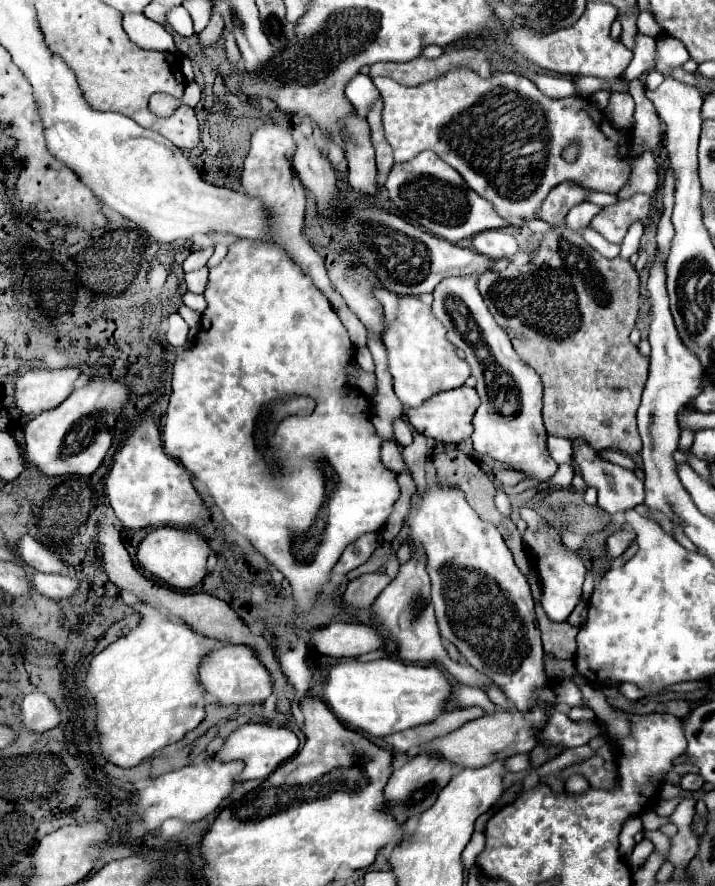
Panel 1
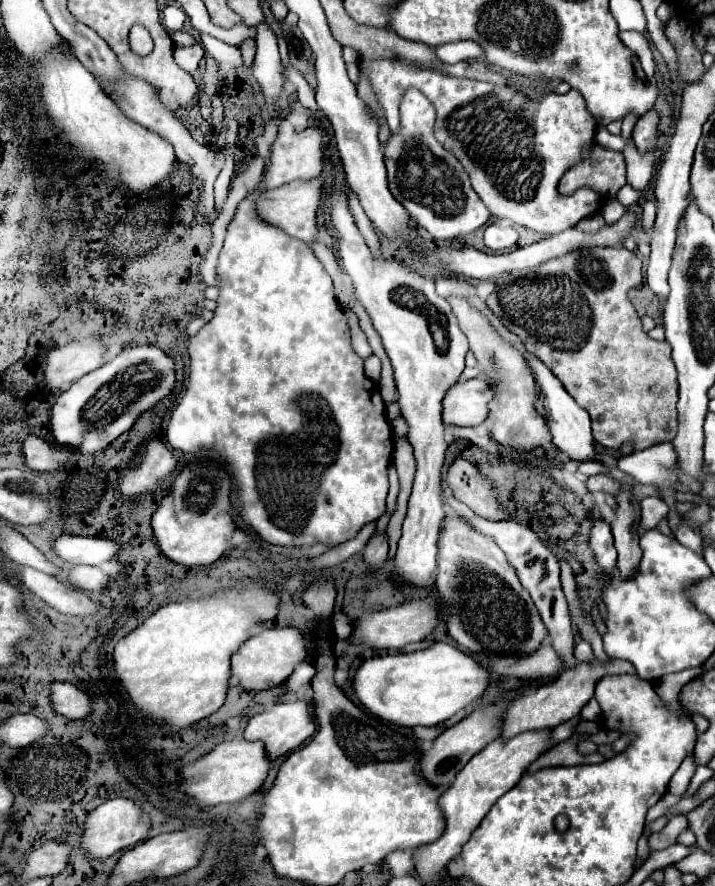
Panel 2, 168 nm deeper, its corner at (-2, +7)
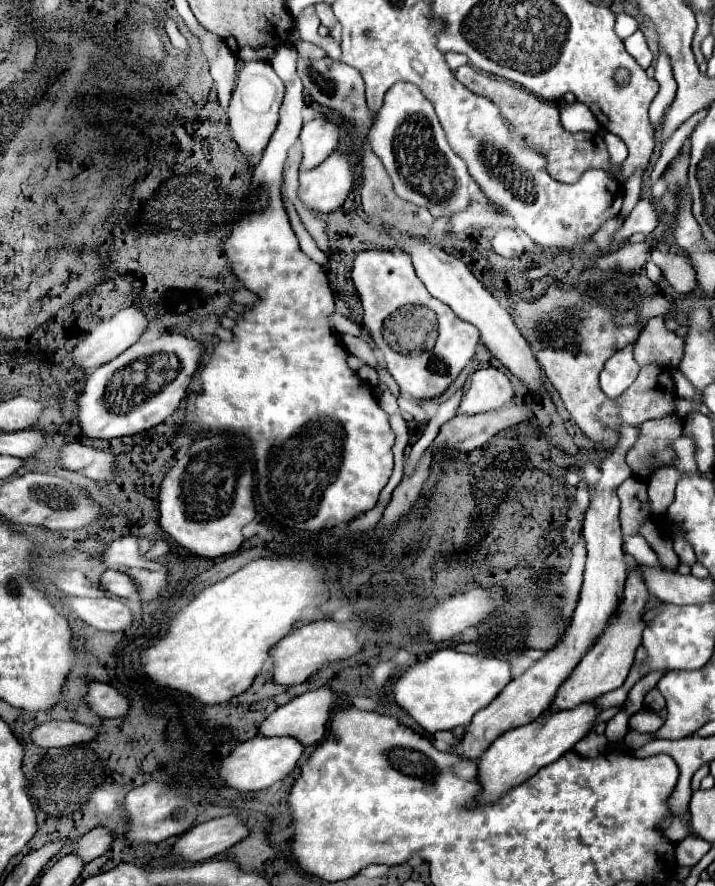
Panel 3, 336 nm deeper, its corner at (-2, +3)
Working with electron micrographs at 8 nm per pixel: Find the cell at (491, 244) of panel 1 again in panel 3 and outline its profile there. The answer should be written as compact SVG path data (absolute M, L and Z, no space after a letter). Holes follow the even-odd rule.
M503 229L493 237L493 251L501 257L519 257L525 251L525 243L523 239L511 231L511 229Z

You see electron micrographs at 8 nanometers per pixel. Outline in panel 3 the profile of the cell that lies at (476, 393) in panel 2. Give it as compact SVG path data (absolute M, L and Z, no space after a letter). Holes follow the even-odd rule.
M495 367L479 369L471 375L469 389L465 391L459 413L463 415L479 415L487 411L495 411L513 399L513 385L505 373Z

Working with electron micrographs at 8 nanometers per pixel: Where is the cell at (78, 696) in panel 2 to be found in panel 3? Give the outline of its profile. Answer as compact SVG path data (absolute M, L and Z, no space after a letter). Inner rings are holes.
M95 681L87 685L85 703L101 719L121 717L129 709L129 701L117 689L113 689L107 683L95 683Z

